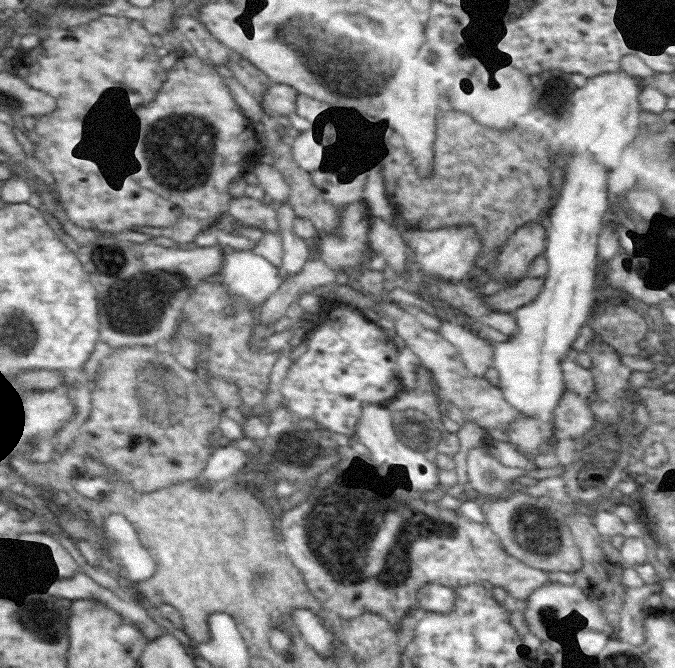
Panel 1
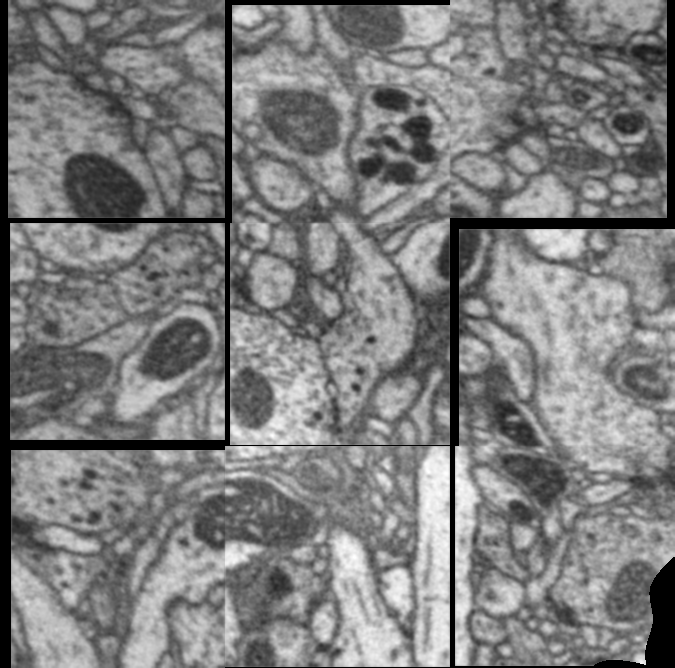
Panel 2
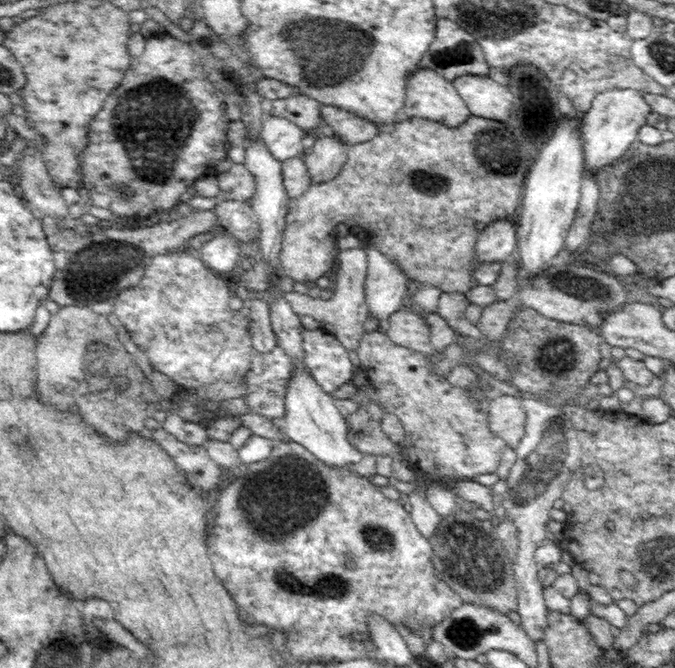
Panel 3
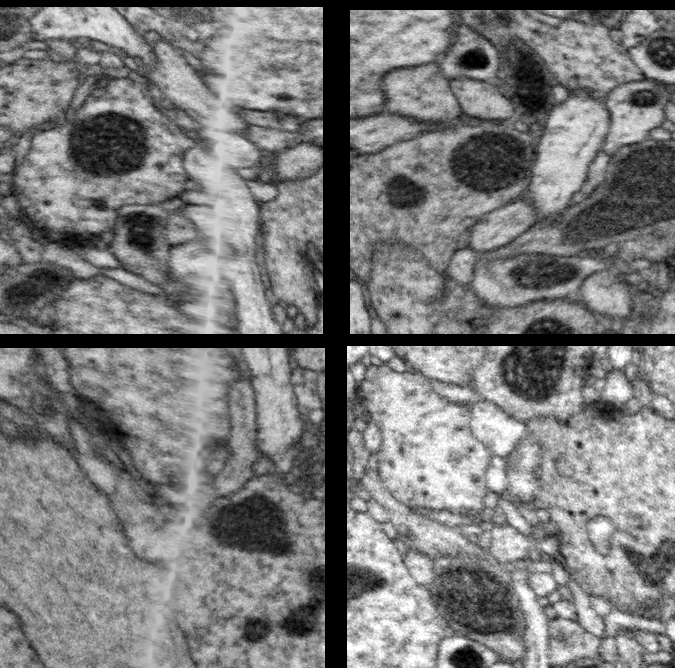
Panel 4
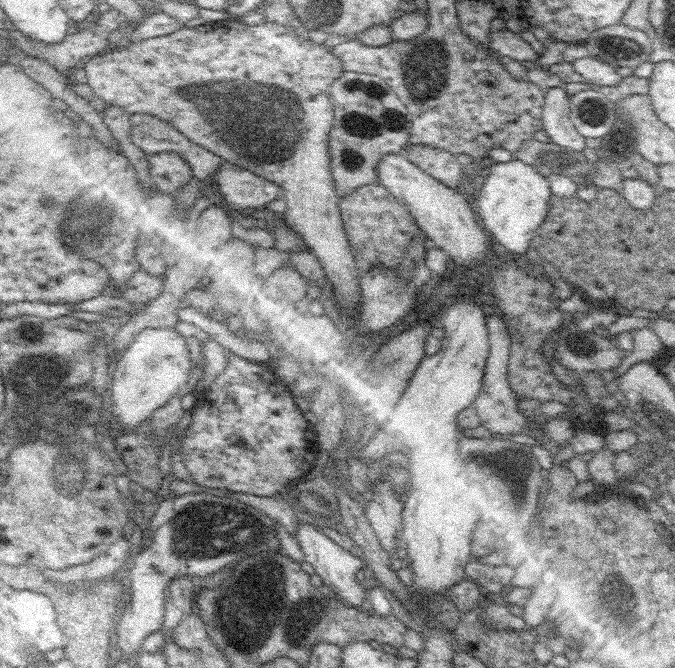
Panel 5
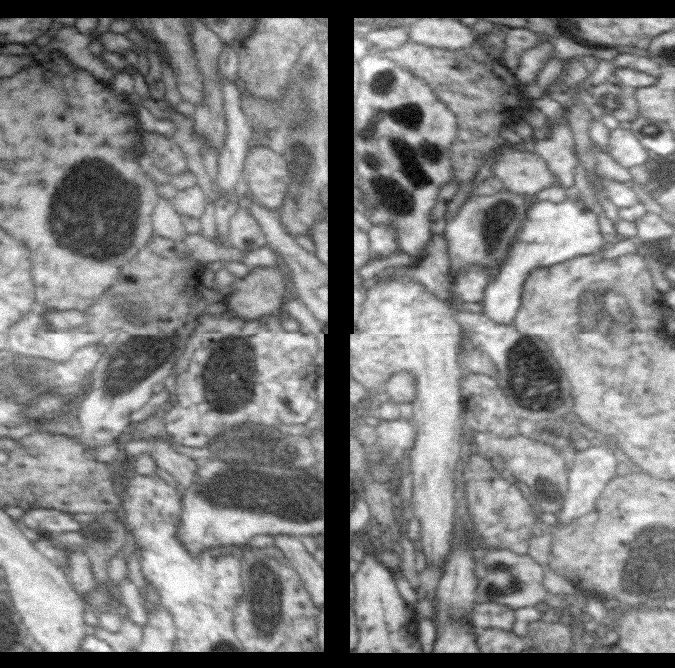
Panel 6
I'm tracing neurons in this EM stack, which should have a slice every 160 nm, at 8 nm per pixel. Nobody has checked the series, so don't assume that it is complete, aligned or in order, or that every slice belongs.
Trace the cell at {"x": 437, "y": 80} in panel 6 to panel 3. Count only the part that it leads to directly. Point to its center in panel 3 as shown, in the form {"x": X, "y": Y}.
{"x": 583, "y": 57}

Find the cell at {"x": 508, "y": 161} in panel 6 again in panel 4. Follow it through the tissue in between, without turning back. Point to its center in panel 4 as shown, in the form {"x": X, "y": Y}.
{"x": 480, "y": 100}

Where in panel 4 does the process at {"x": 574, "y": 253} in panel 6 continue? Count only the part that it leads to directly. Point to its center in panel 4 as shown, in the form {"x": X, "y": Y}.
{"x": 637, "y": 107}

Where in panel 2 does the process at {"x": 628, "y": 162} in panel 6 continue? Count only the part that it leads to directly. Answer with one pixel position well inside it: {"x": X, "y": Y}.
{"x": 595, "y": 136}

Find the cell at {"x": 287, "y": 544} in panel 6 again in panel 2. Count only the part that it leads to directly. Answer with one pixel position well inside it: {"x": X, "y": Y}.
{"x": 324, "y": 622}

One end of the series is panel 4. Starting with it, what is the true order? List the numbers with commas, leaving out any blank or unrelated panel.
4, 3, 1, 5, 2, 6

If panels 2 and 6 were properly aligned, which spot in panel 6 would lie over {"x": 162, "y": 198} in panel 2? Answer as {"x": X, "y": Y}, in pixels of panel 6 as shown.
{"x": 154, "y": 204}

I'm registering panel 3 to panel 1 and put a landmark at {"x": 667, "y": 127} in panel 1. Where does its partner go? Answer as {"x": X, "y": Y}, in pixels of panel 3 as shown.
{"x": 653, "y": 170}

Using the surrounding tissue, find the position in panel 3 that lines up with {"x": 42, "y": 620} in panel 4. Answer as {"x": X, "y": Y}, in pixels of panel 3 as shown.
{"x": 65, "y": 542}

